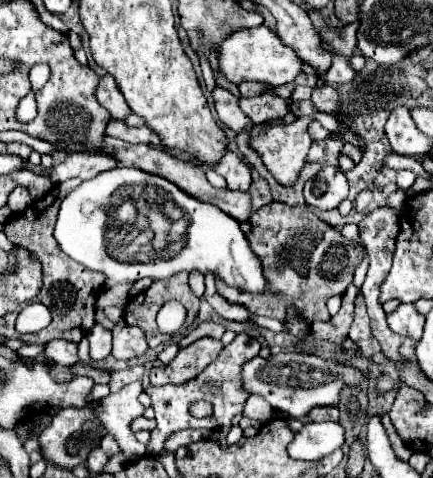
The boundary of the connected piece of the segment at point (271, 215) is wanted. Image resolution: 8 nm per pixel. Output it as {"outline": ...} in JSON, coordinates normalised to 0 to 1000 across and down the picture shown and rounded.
{"outline":[[[619,425],[577,450],[582,483],[568,487],[577,521],[600,538],[614,579],[614,609],[587,617],[522,596],[499,579],[503,613],[527,630],[559,638],[582,659],[614,659],[661,672],[665,646],[679,642],[697,672],[762,672],[753,630],[767,617],[790,617],[813,592],[818,563],[836,546],[836,521],[818,504],[790,496],[781,479],[748,467],[711,433],[670,433],[661,425]]]}

